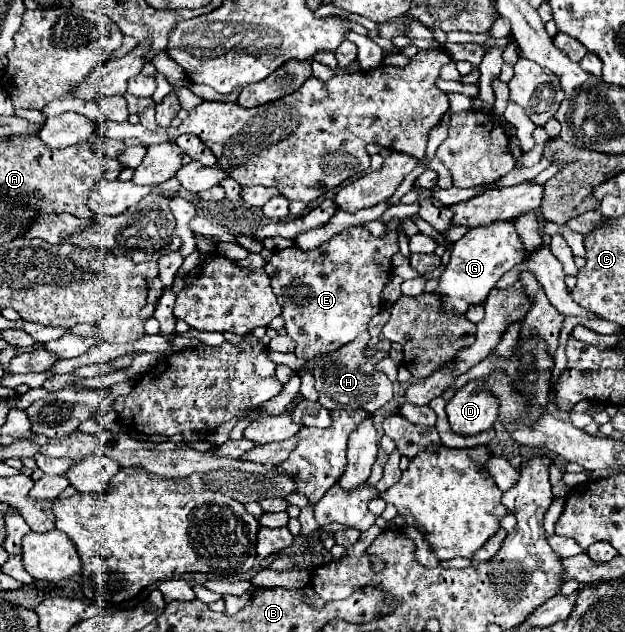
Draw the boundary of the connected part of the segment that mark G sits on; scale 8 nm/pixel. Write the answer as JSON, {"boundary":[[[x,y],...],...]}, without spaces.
{"boundary":[[[496,220],[492,224],[472,228],[454,244],[450,262],[440,276],[440,286],[436,288],[436,292],[446,296],[446,310],[464,314],[470,304],[484,302],[496,282],[516,264],[520,264],[520,238],[516,236],[512,222]]]}

